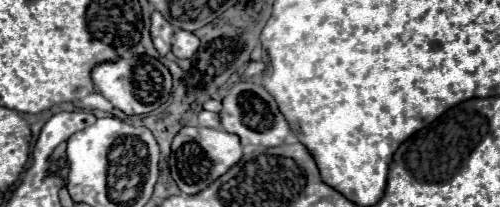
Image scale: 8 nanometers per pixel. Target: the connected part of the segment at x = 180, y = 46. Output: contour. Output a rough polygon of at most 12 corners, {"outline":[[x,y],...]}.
{"outline":[[174,32],[172,54],[194,56],[200,40],[192,32]]}

